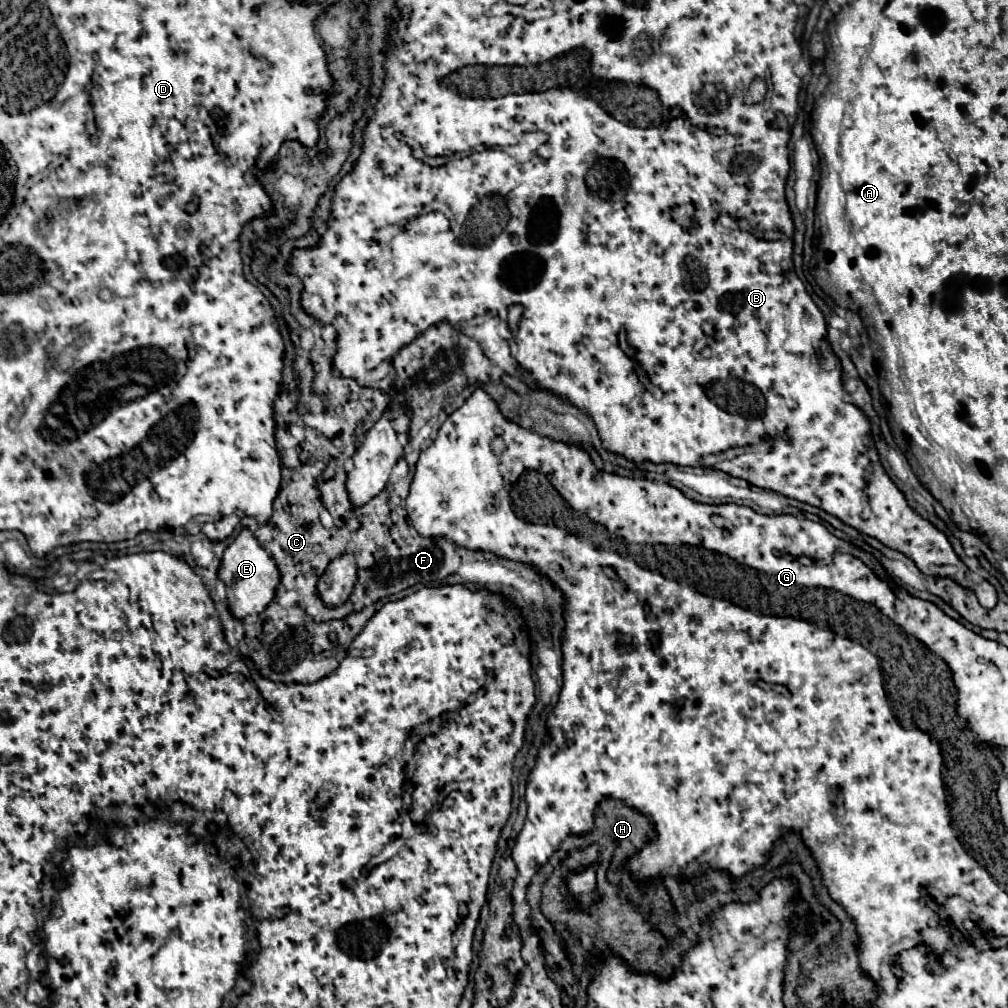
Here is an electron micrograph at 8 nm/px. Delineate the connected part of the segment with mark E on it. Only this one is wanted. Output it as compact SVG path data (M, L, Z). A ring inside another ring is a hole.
M243 528L239 536L231 542L231 546L227 546L227 550L223 552L217 578L227 588L225 602L229 612L239 620L251 614L261 614L265 606L275 598L275 588L279 584L279 572L273 558L257 544L257 538L247 528Z

